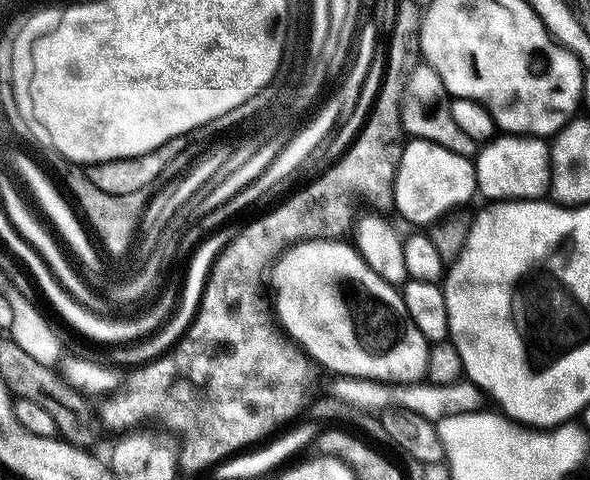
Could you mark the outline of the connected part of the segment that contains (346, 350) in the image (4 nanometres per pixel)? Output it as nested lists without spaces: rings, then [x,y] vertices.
[[[317,238],[296,242],[288,246],[275,259],[269,270],[271,290],[275,293],[275,314],[282,333],[295,344],[312,363],[324,366],[335,376],[368,378],[374,382],[417,382],[427,372],[429,343],[413,324],[405,308],[402,293],[391,286],[365,260],[347,240]]]

